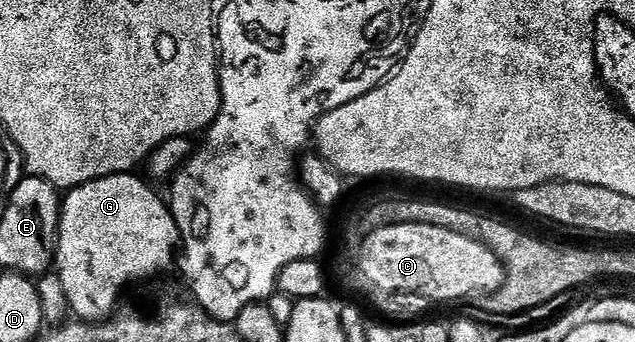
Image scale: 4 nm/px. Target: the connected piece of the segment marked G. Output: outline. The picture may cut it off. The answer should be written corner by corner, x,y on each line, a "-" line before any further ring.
127,173
125,175
109,175
103,179
93,179
79,187
69,188
65,192
64,198
61,200
62,215
58,219
58,249
56,252
56,272
63,282
64,293
67,294
67,301
69,303
69,310
77,316
79,320
88,323
101,323
102,320
111,318
113,316
119,302
122,290
129,285
133,279
146,279
149,275
154,275
157,271
162,271
174,259
174,250
179,250
180,236
178,233
178,226
174,220
174,212
170,210
167,200
162,199
145,183
142,179
137,179
137,174

